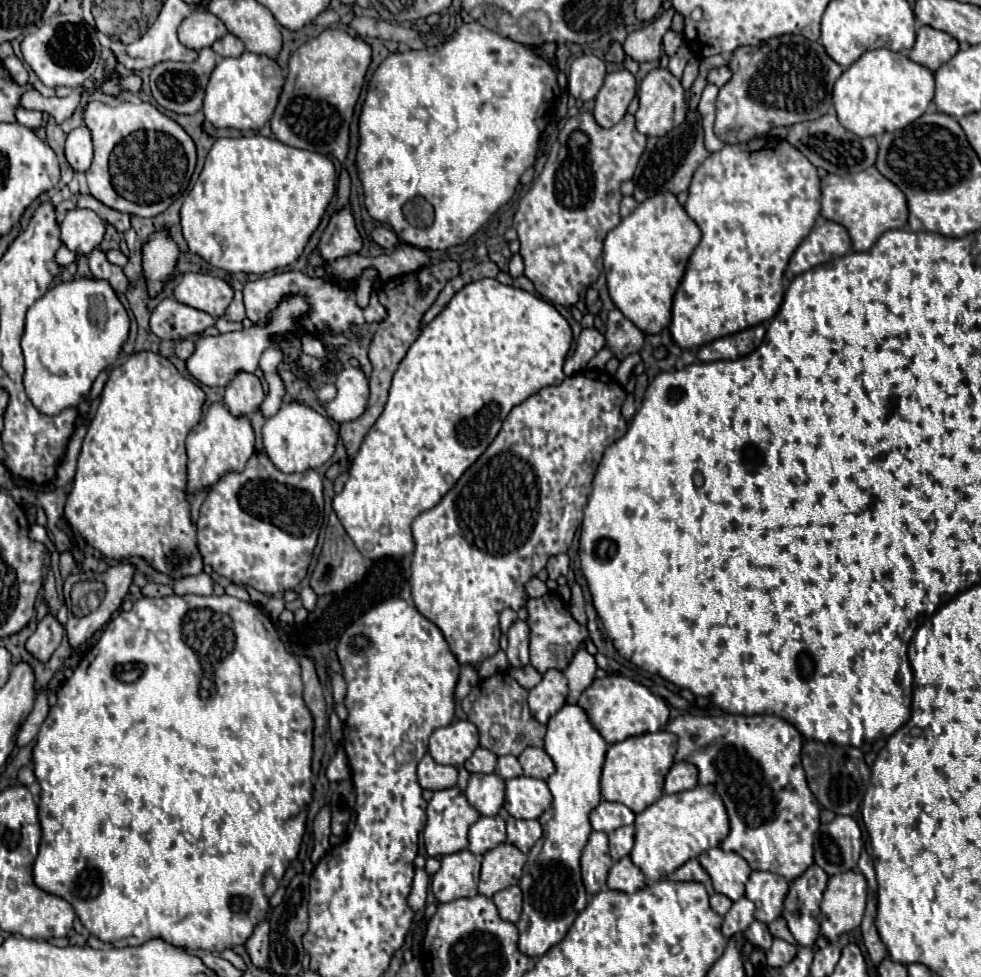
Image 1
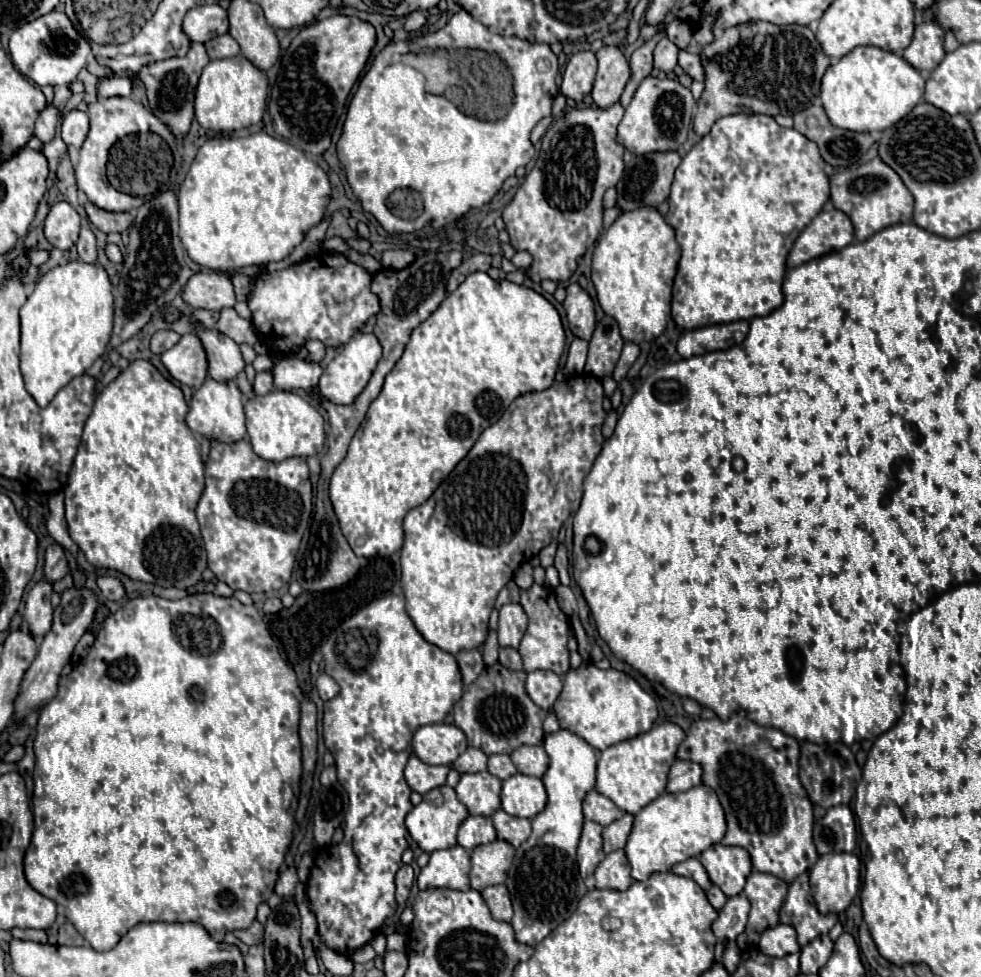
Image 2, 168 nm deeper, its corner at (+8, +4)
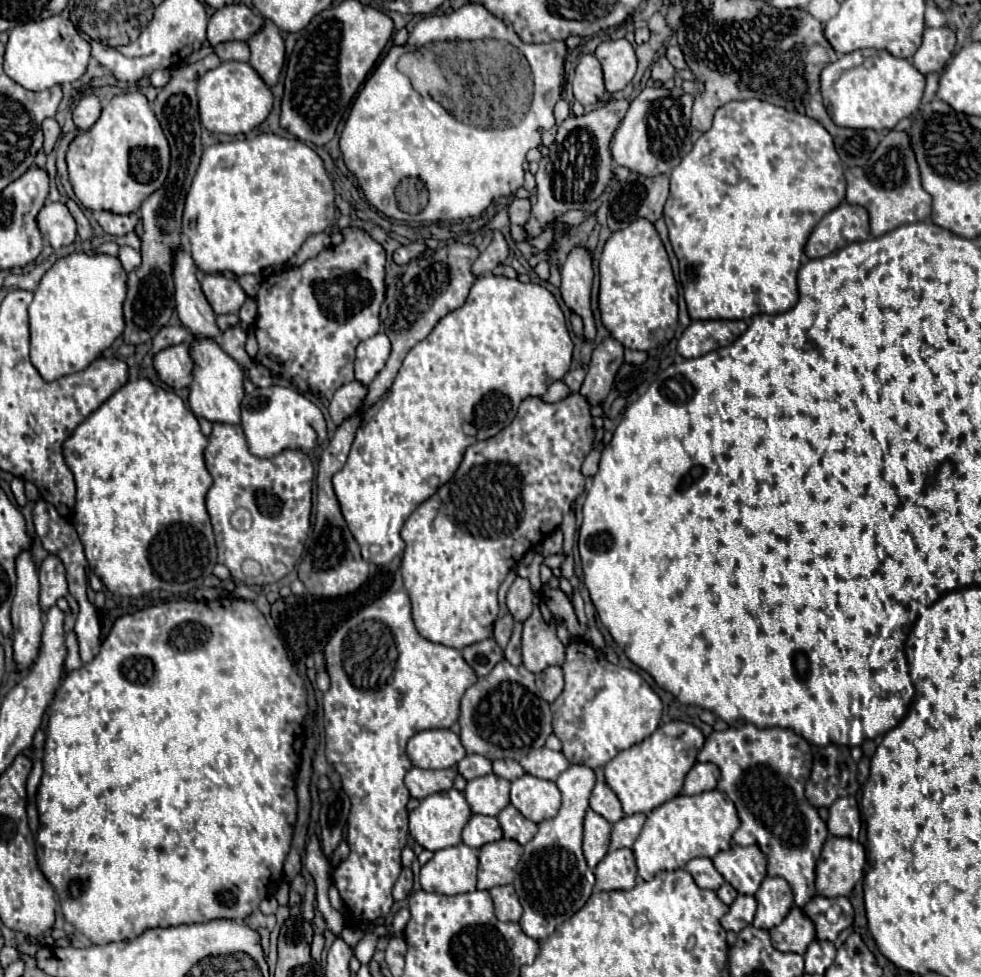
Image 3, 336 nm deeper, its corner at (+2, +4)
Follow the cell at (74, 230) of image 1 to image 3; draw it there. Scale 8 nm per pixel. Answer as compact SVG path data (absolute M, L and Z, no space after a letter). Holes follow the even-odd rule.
M49 203L37 215L37 227L53 249L71 245L77 237L75 219L63 203Z

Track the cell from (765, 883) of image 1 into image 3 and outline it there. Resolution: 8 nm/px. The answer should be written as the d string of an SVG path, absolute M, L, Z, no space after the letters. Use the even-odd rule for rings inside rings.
M765 877L759 891L755 893L757 913L753 925L759 929L771 929L779 925L793 907L793 893L785 879Z

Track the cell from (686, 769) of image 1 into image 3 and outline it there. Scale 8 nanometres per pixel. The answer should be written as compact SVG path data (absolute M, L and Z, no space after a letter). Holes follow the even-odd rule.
M695 763L685 777L683 793L685 795L699 795L717 787L719 781L719 767L713 763Z

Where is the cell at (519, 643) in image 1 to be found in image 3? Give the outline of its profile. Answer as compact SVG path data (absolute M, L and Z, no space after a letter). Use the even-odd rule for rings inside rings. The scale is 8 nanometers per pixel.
M519 577L513 581L509 593L507 593L507 607L513 613L517 621L525 621L531 615L533 609L533 591L531 583L525 577Z

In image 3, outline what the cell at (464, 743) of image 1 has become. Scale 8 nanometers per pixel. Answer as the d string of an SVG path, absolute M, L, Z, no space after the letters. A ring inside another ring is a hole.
M431 729L419 731L409 739L407 755L415 767L449 769L465 757L465 749L453 731Z

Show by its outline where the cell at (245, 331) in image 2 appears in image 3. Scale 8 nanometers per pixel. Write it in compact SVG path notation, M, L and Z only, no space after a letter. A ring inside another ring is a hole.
M231 327L225 333L221 333L221 337L217 341L225 349L227 355L231 355L239 365L243 365L243 369L249 369L251 359L245 353L245 339L247 339L247 333L243 327Z

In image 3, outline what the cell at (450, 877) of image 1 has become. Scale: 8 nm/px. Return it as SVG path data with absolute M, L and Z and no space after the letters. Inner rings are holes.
M459 843L449 849L437 851L423 867L419 883L423 891L457 895L475 891L479 849Z

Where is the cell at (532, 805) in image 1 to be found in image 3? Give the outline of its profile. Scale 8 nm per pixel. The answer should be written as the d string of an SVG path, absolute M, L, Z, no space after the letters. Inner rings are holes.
M523 775L511 783L511 803L533 823L551 819L561 807L561 795L553 781Z

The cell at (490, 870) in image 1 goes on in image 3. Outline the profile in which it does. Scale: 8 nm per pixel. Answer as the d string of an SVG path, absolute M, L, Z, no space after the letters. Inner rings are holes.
M499 839L481 847L477 889L491 889L513 883L515 867L523 855L523 847L513 839Z

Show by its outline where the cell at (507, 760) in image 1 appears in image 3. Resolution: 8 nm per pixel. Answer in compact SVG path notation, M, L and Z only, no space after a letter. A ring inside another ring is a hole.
M497 759L497 761L493 761L493 773L497 777L507 779L507 781L515 781L515 779L525 775L523 767L513 759Z

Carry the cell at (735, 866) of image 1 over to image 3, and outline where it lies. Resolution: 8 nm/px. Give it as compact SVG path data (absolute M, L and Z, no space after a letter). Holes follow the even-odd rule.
M731 845L713 857L713 865L743 895L755 895L767 875L767 857L755 845Z

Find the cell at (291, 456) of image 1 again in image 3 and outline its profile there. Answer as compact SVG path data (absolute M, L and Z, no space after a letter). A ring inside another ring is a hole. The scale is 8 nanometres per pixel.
M273 385L267 389L255 389L243 397L241 403L241 427L249 445L249 451L257 457L273 457L283 449L309 451L325 441L327 427L319 407L293 387Z

